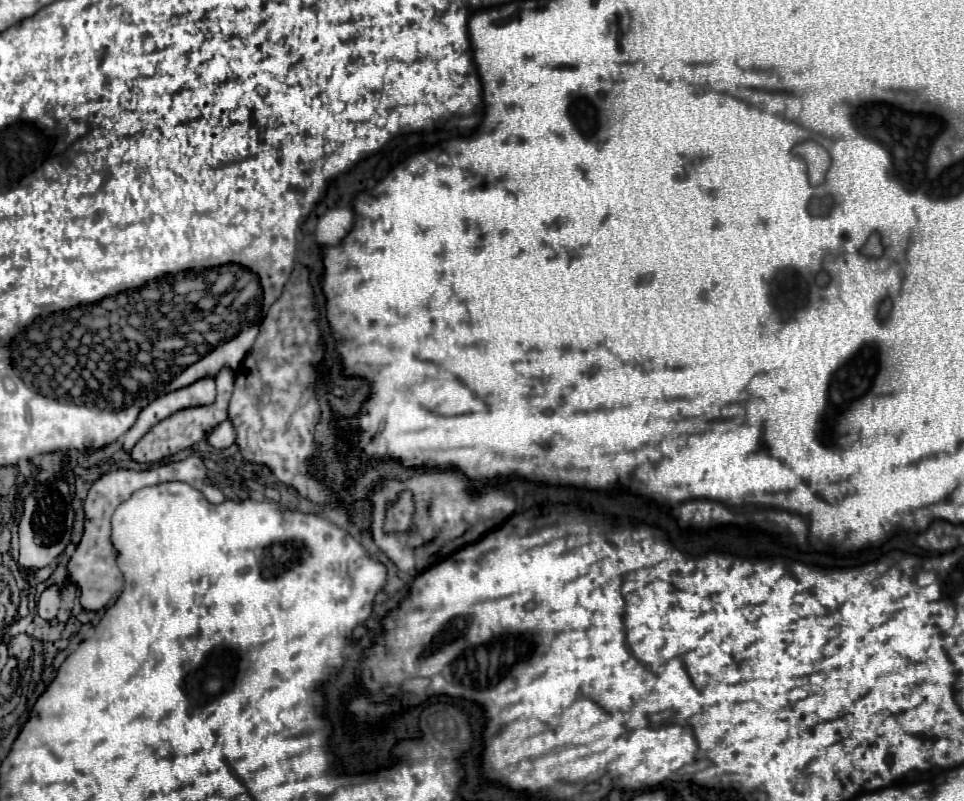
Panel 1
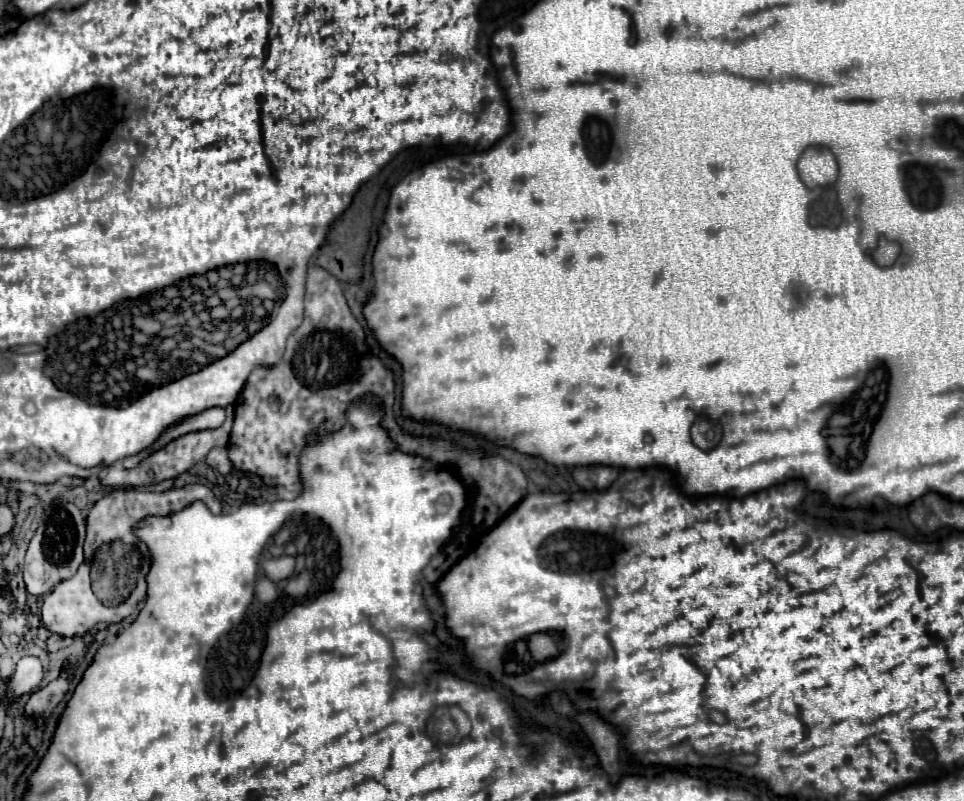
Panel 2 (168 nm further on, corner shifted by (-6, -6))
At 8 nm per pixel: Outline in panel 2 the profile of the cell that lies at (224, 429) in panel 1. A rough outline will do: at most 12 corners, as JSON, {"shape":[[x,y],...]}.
{"shape":[[214,447],[206,463],[220,473],[232,471],[226,447]]}

